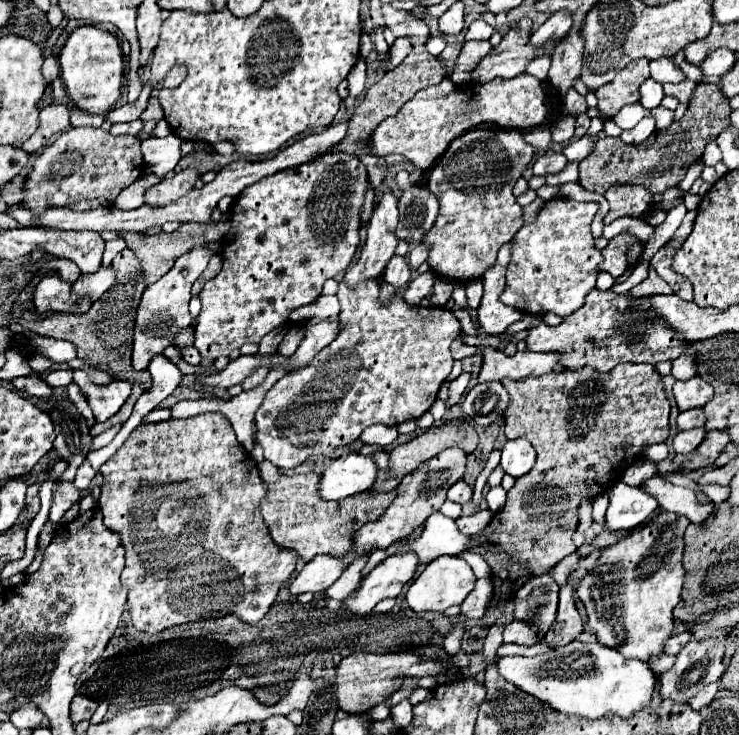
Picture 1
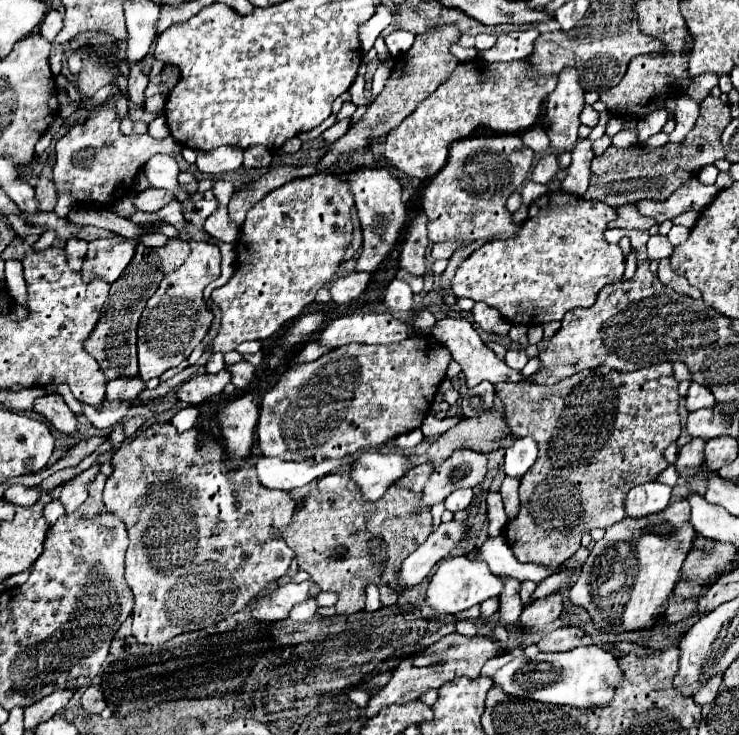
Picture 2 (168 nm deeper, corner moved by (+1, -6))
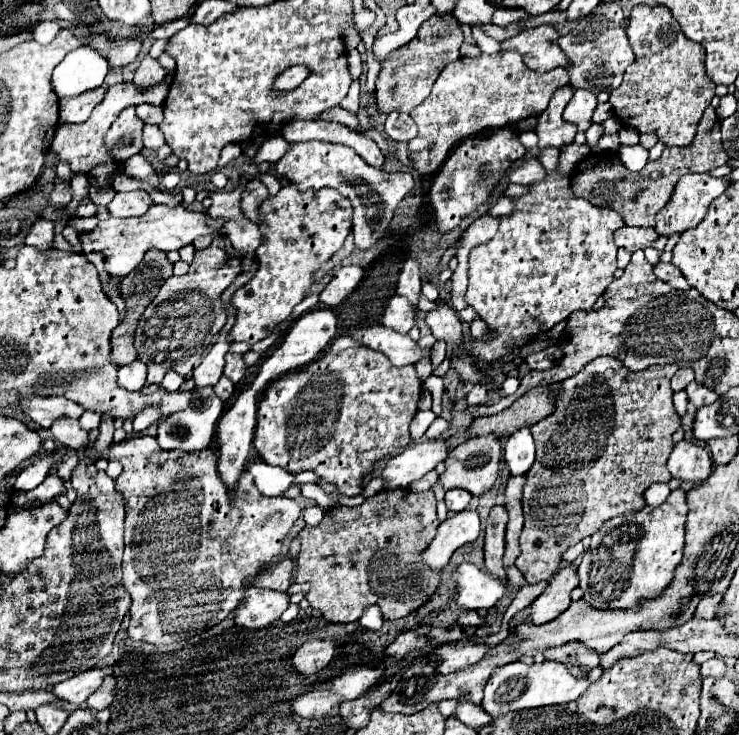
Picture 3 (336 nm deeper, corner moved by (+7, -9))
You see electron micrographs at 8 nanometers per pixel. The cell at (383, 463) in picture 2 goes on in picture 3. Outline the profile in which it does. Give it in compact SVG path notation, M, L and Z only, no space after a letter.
M441 440L417 442L407 446L401 454L387 460L381 470L381 478L385 482L383 490L407 488L411 482L423 478L429 470L435 468L437 462L447 458L447 444Z

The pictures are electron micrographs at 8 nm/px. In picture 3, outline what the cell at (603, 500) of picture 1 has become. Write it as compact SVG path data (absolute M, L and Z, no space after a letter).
M677 488L669 494L669 498L657 506L645 506L637 512L621 514L611 518L605 528L601 528L591 538L589 550L583 554L583 560L577 568L579 588L583 590L583 600L597 608L597 610L639 610L641 600L651 600L661 596L661 592L673 582L675 568L681 564L683 558L683 534L685 534L685 490Z

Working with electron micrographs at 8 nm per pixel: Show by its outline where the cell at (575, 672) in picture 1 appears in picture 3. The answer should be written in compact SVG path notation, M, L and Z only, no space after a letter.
M511 662L505 666L499 666L491 678L485 684L485 696L483 696L483 710L491 716L507 714L515 710L527 710L527 708L539 708L539 706L551 706L551 704L567 704L573 700L579 700L583 692L589 688L589 674L573 676L567 664L563 662L535 662L531 666L523 662Z

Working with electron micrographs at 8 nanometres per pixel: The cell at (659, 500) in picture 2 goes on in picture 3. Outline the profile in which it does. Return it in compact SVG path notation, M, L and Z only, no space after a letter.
M651 484L651 486L645 490L643 500L645 500L647 506L661 506L661 504L667 500L669 492L671 492L671 490L669 490L667 484Z

